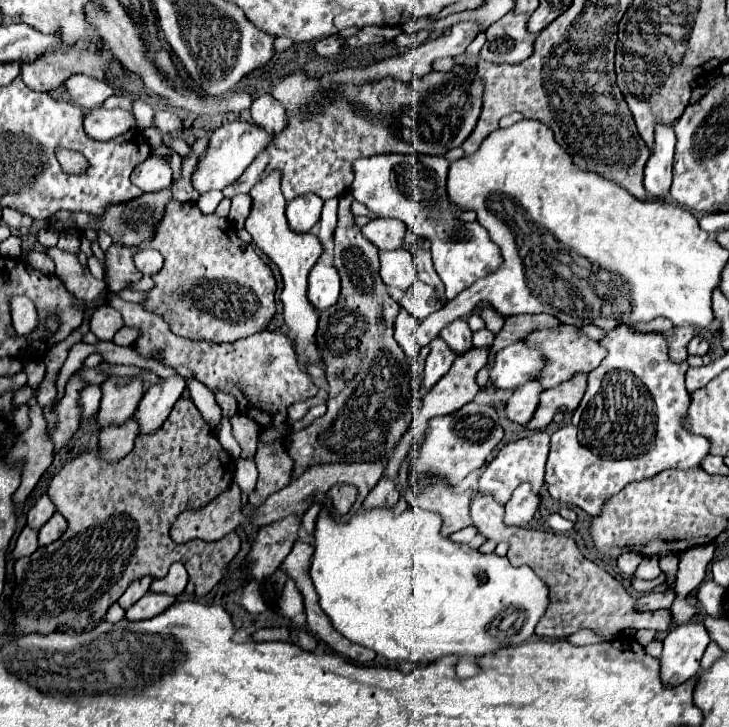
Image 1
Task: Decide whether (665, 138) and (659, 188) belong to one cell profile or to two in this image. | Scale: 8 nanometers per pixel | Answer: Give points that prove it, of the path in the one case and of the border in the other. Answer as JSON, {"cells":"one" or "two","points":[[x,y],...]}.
{"cells":"one","points":[[661,175]]}

